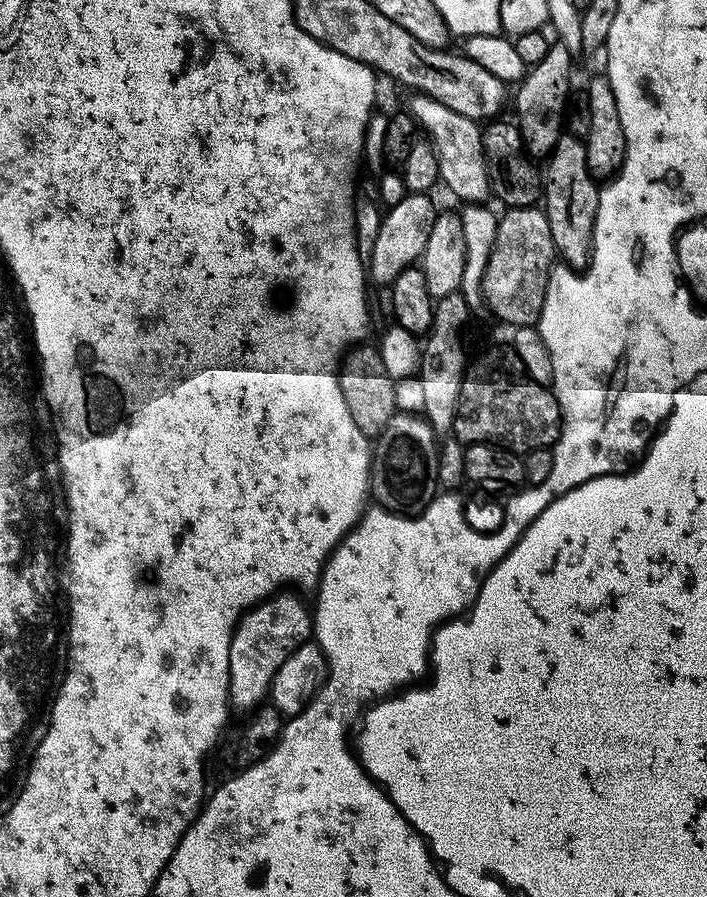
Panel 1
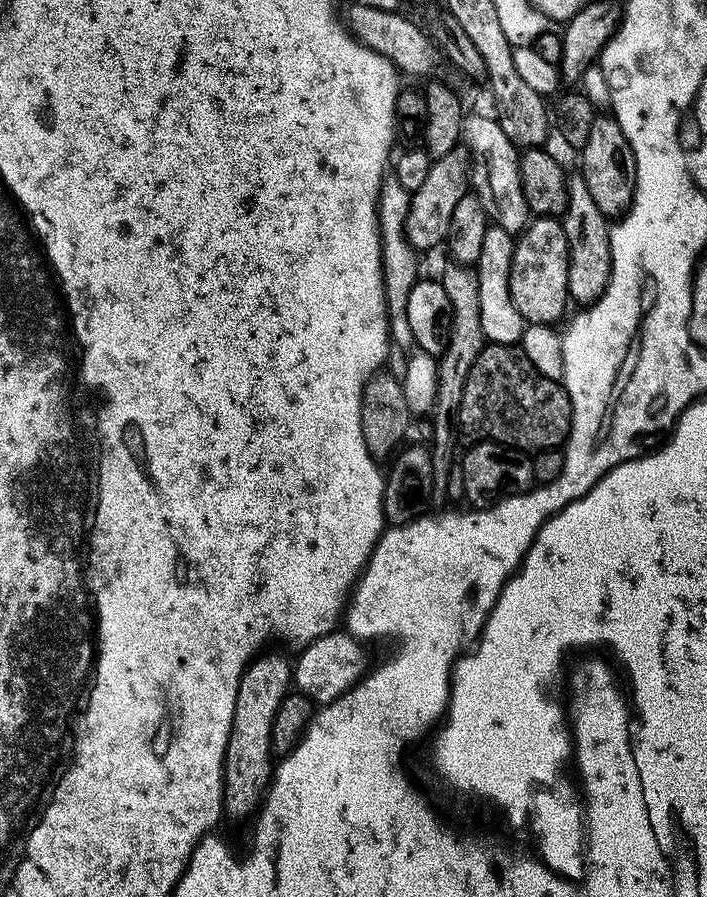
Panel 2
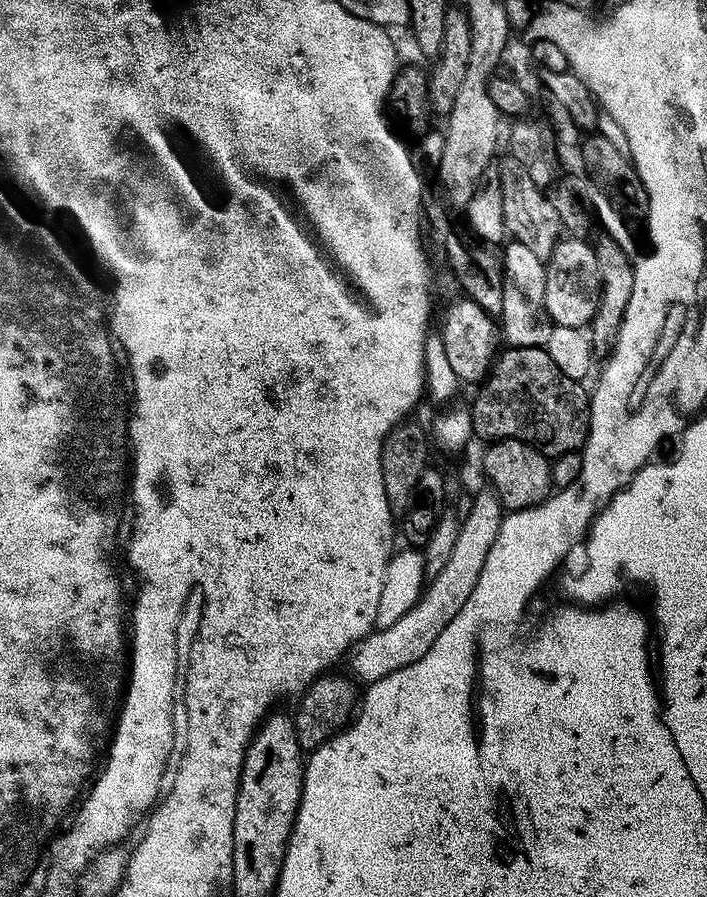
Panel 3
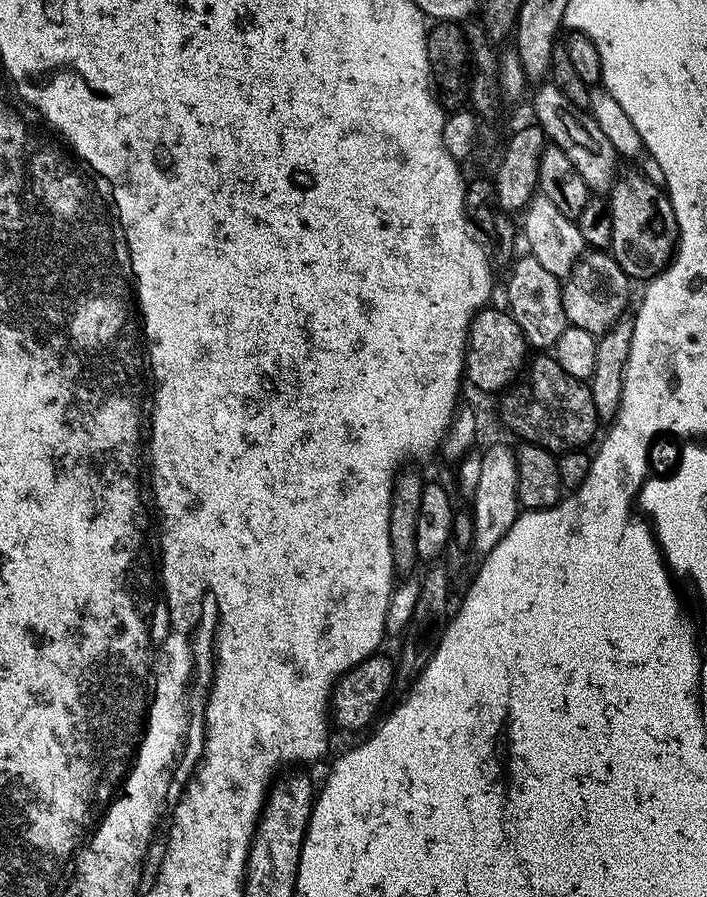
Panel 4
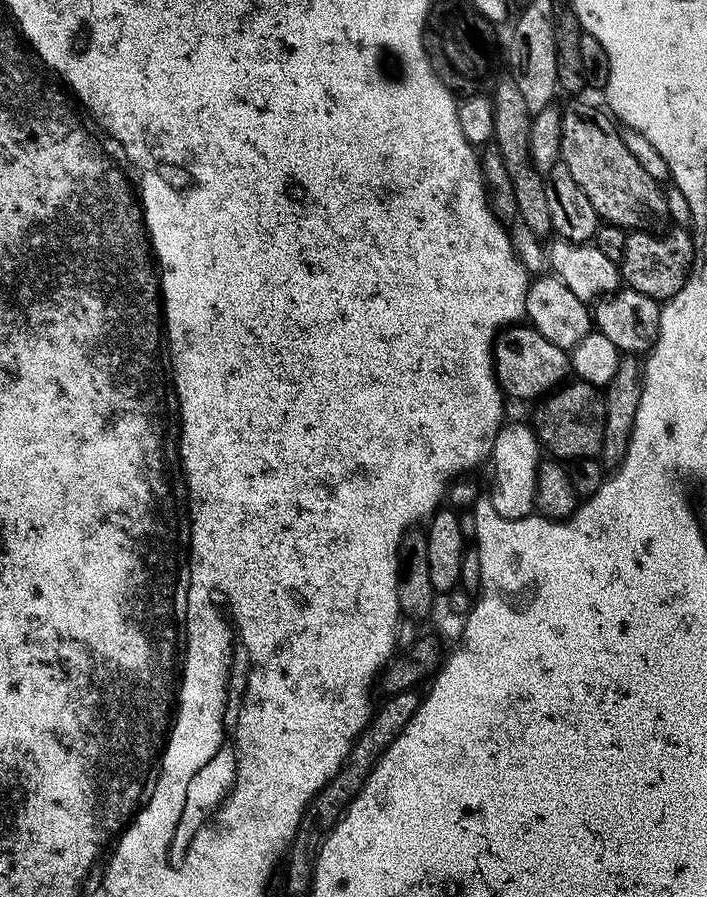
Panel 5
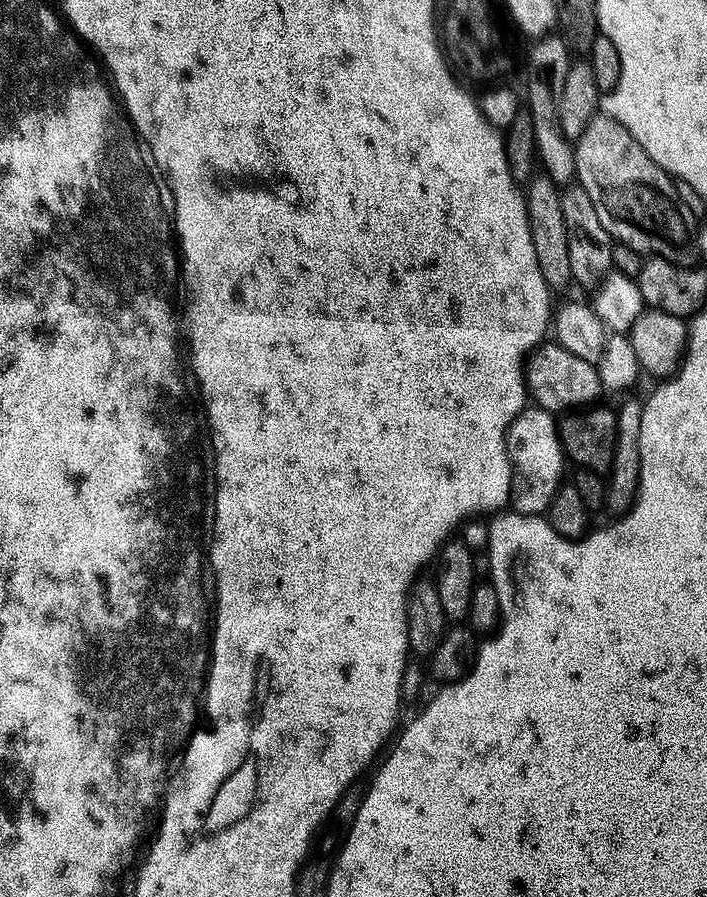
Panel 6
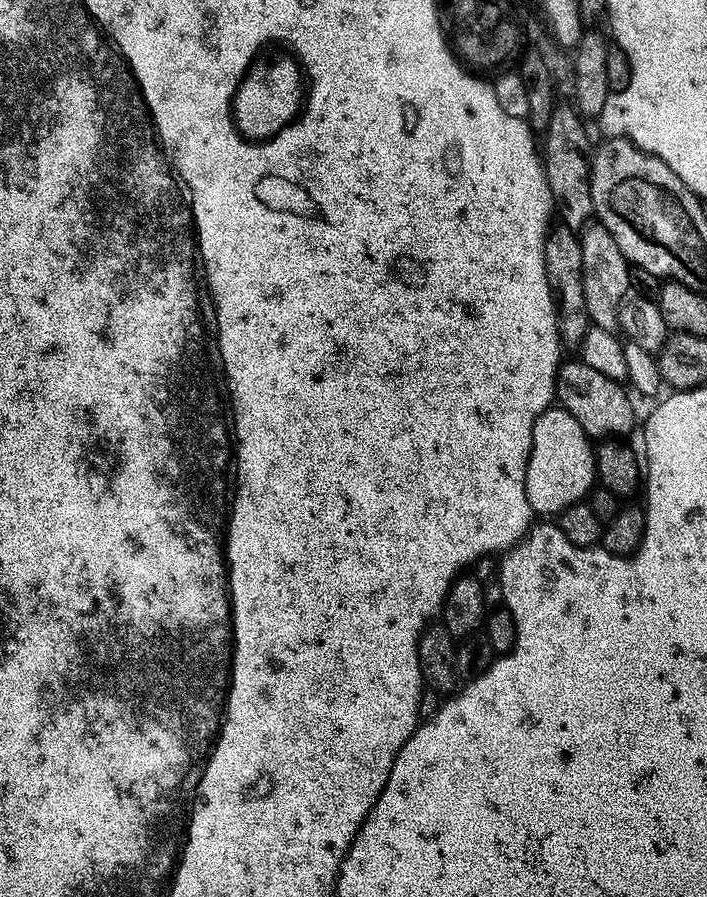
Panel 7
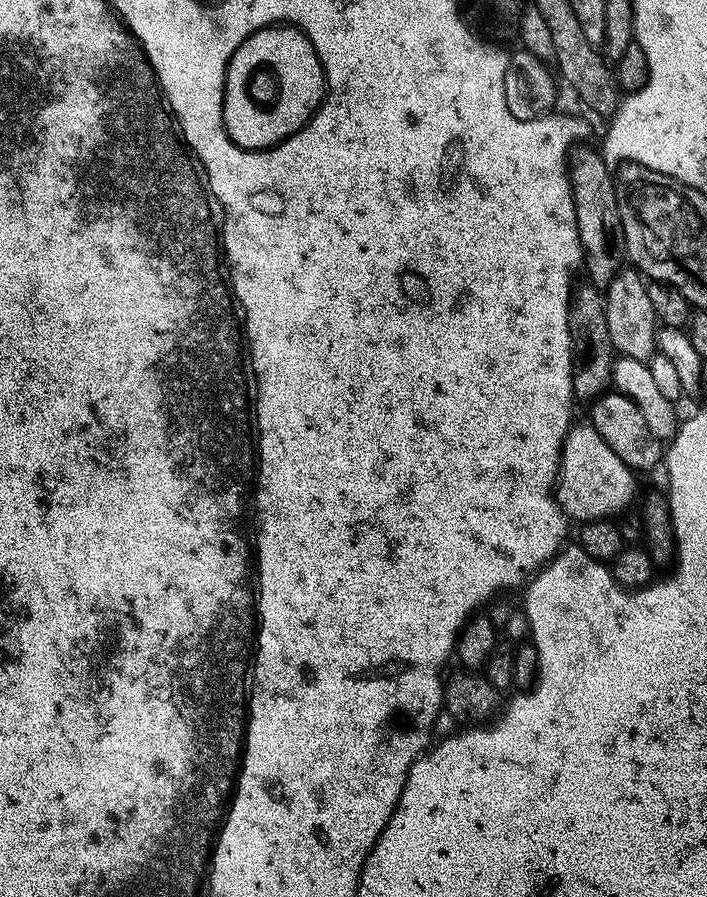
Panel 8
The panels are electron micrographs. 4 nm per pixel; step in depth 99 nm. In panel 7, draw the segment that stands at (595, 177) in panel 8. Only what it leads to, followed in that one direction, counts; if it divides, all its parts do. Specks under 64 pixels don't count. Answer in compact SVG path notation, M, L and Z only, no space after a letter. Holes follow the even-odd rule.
M557 103L552 110L548 131L542 136L542 159L544 173L552 191L552 199L562 219L563 227L583 230L594 216L592 207L592 174L588 148L588 132L580 112L571 103Z

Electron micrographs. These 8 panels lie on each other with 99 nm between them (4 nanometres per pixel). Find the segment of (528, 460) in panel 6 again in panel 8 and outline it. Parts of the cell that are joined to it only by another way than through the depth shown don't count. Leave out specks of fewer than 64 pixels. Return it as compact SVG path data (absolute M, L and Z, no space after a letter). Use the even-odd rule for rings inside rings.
M576 422L568 429L564 449L560 452L560 470L554 489L556 501L565 516L576 522L619 517L633 507L635 478L633 469L626 467L622 458L602 442L602 434L598 434L591 422Z

